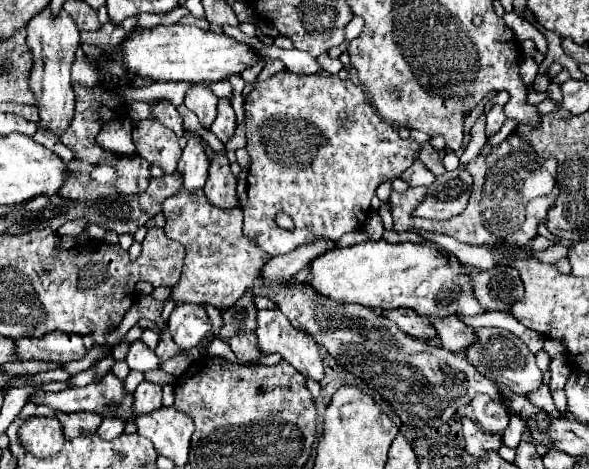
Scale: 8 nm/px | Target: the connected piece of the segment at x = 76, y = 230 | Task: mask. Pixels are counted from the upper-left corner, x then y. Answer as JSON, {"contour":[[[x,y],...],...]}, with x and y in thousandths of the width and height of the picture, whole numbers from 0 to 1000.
{"contour":[[[127,469],[127,473],[110,473],[100,490],[97,490],[97,499],[121,499],[121,503],[138,503],[141,495],[144,495],[144,486],[148,486],[148,469]]]}

